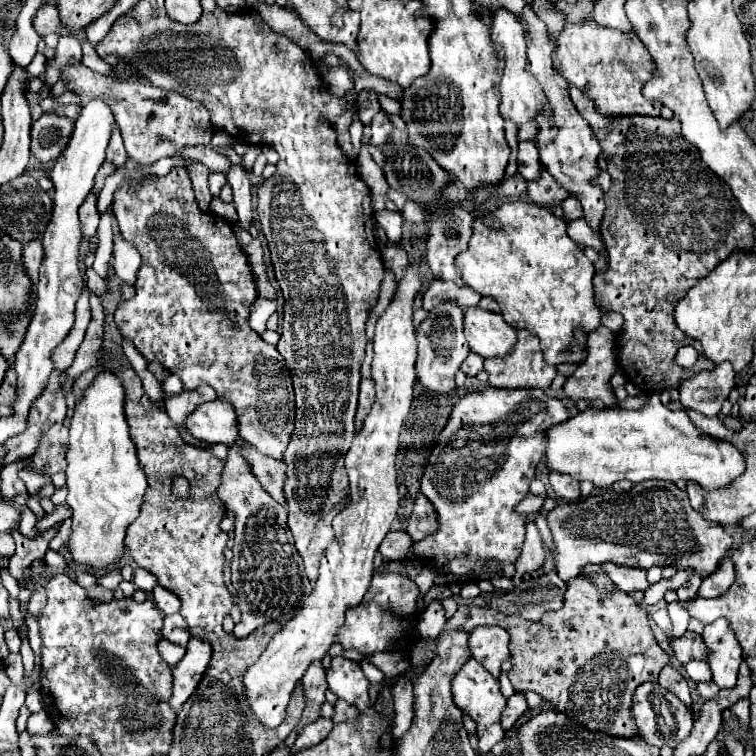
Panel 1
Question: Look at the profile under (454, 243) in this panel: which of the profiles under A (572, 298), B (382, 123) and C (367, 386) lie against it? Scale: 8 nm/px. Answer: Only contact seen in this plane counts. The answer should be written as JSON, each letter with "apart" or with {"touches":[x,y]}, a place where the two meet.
{"A":{"touches":[460,252]},"B":{"touches":[386,138]},"C":"apart"}

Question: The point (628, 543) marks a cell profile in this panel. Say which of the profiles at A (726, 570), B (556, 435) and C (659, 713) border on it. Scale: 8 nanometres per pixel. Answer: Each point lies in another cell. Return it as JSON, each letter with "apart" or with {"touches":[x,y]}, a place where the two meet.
{"A":{"touches":[717,569]},"B":{"touches":[655,479]},"C":"apart"}

